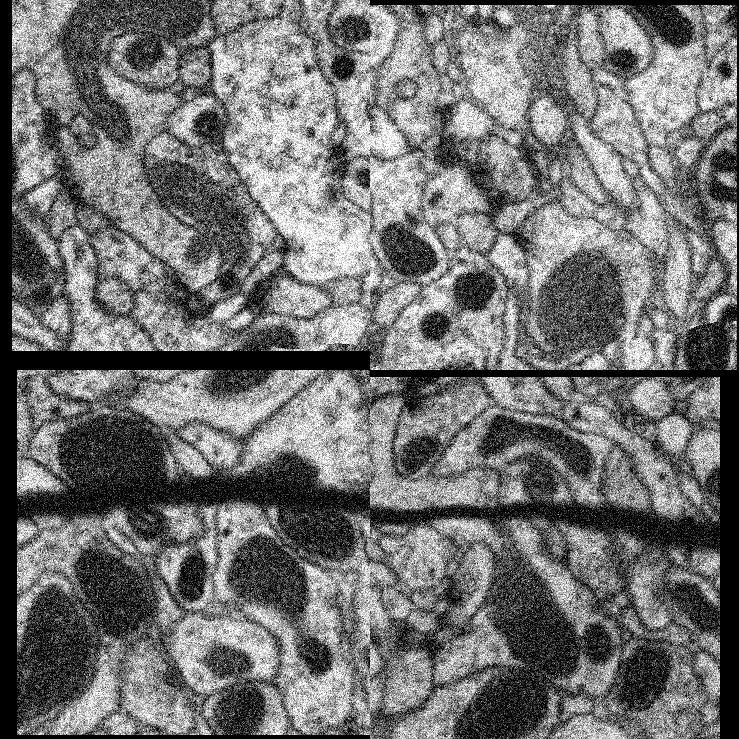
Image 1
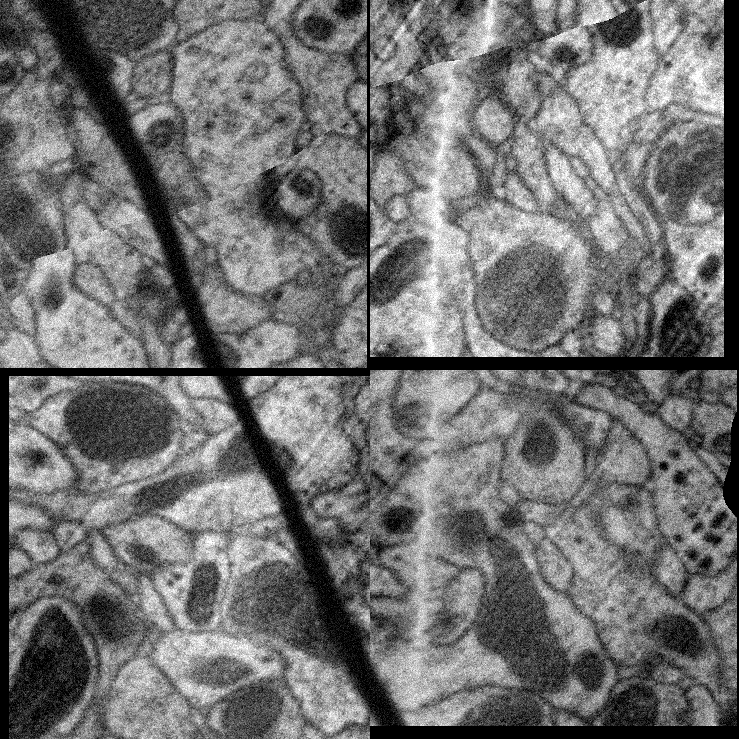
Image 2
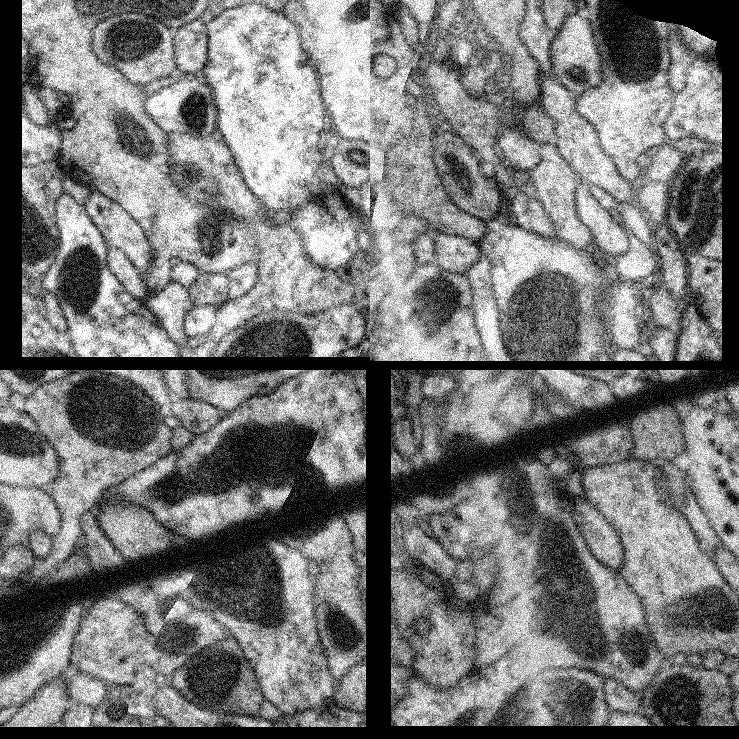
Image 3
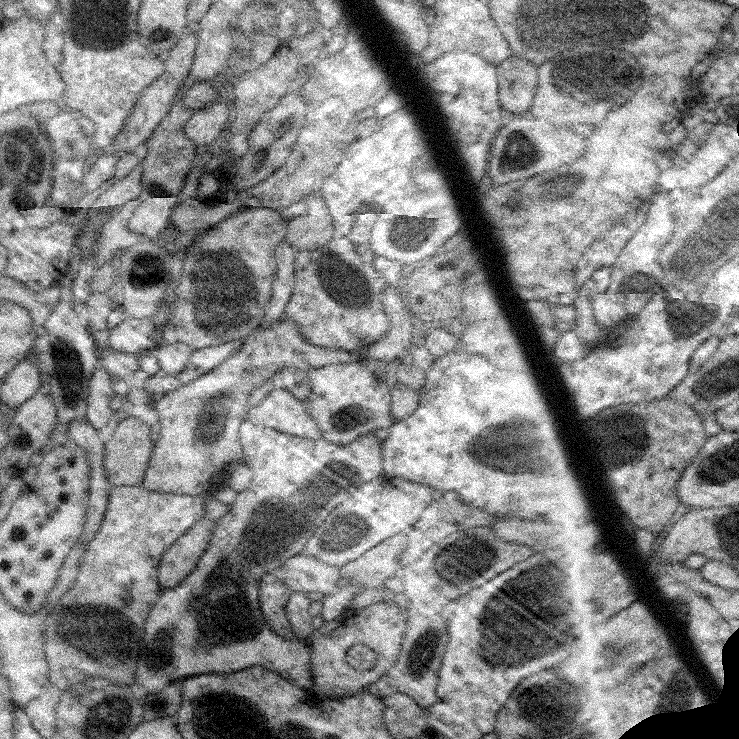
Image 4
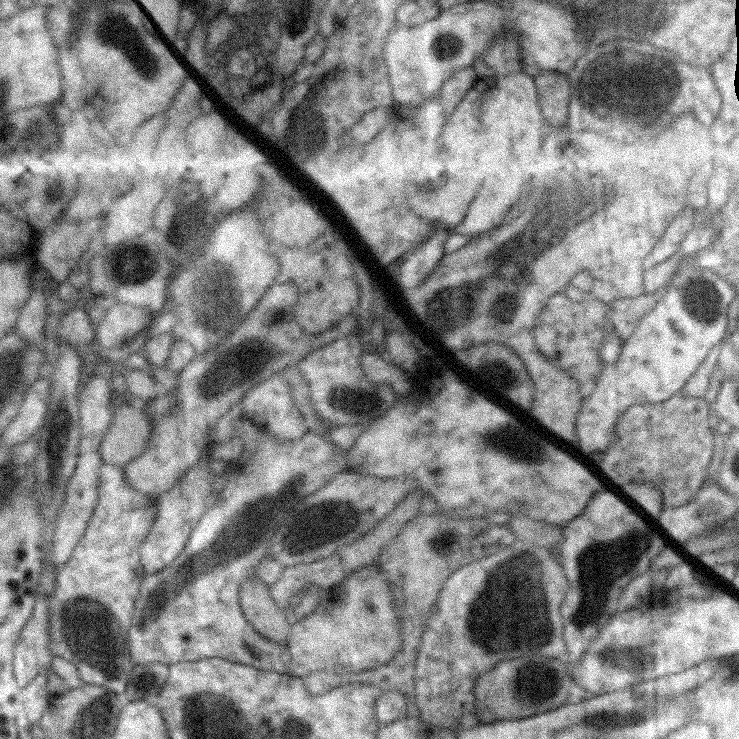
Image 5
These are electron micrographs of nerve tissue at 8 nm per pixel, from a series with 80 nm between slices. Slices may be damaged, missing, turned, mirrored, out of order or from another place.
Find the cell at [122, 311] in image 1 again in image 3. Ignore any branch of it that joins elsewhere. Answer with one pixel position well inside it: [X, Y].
[120, 266]

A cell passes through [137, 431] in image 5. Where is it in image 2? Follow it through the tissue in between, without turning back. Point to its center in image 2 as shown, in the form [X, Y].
[621, 460]

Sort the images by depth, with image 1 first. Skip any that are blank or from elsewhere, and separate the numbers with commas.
1, 2, 3, 4, 5

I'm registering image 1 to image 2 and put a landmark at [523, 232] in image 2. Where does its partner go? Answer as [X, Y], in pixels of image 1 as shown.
[573, 243]

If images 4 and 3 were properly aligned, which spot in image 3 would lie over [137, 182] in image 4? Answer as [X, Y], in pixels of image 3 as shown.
[583, 215]

